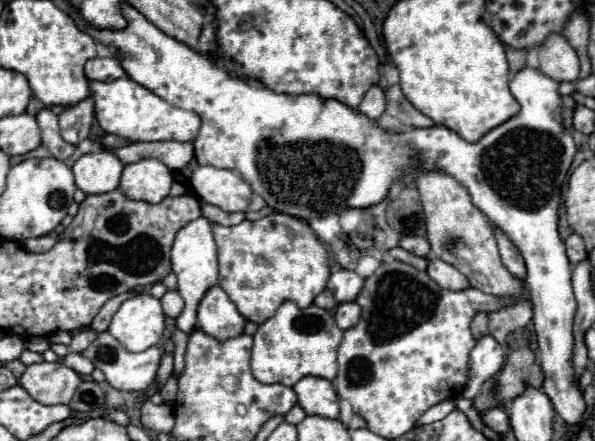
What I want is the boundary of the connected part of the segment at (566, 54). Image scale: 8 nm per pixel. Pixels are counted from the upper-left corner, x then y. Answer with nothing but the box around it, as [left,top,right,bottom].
[507,33,579,81]

